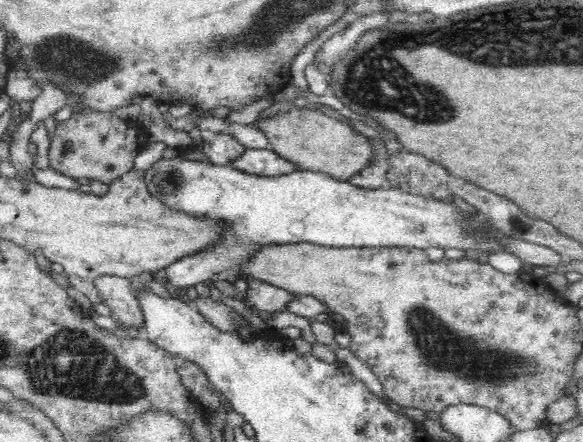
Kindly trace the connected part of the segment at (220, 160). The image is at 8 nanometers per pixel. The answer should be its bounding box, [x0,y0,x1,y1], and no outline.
[200,131,246,165]

